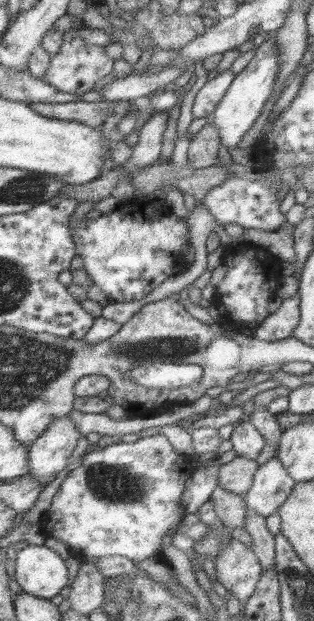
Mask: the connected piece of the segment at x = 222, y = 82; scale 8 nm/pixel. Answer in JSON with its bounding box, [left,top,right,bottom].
[192,69,235,118]

